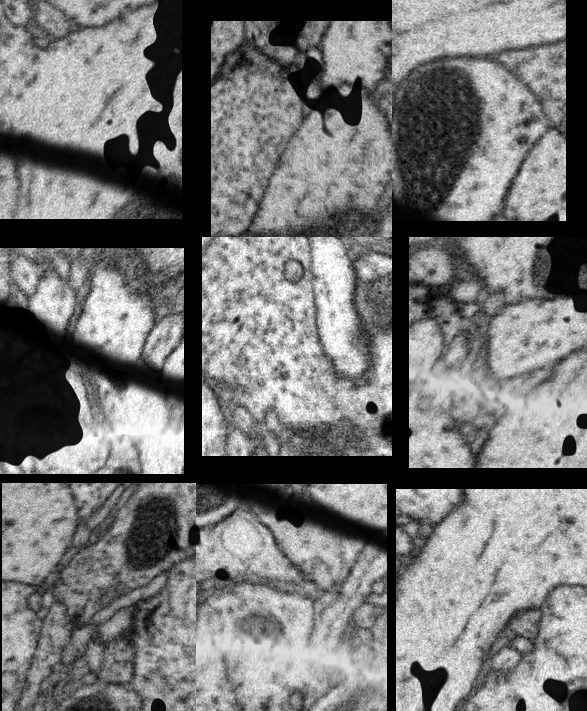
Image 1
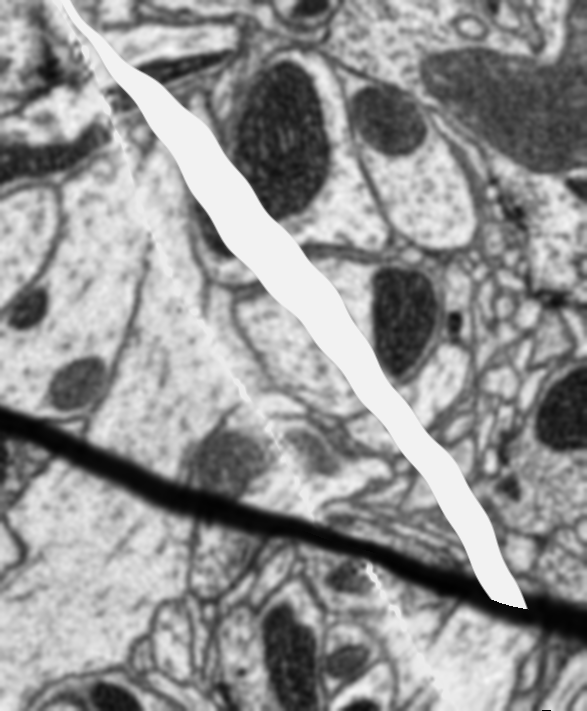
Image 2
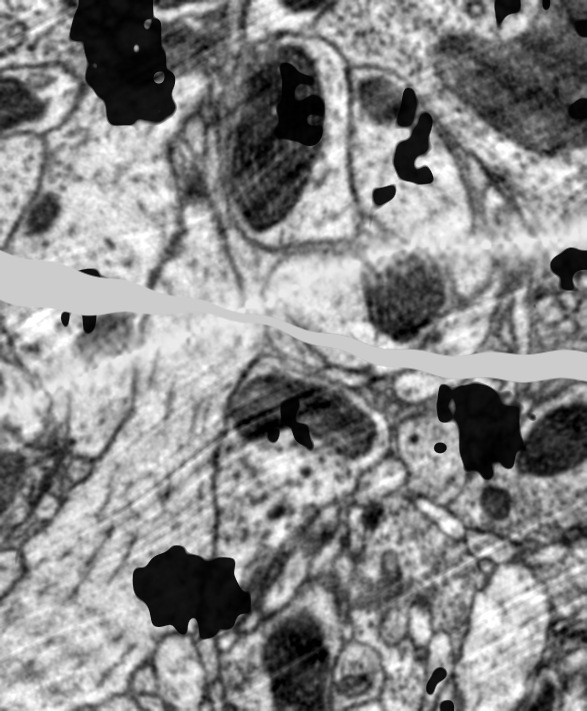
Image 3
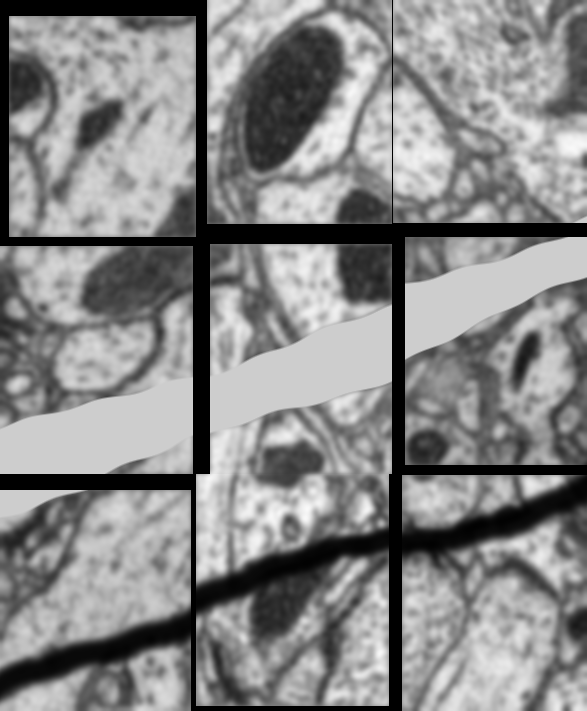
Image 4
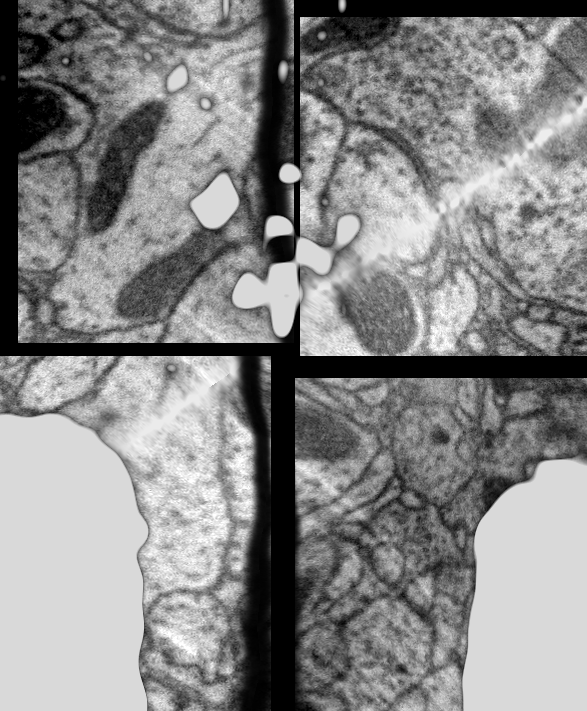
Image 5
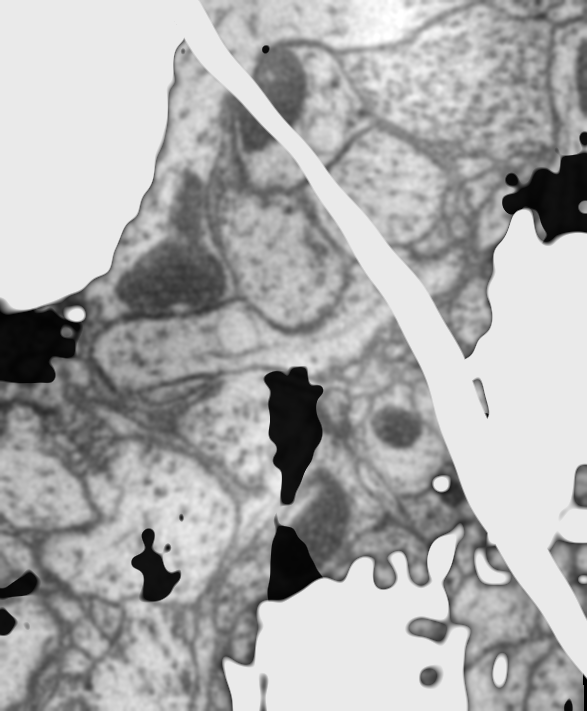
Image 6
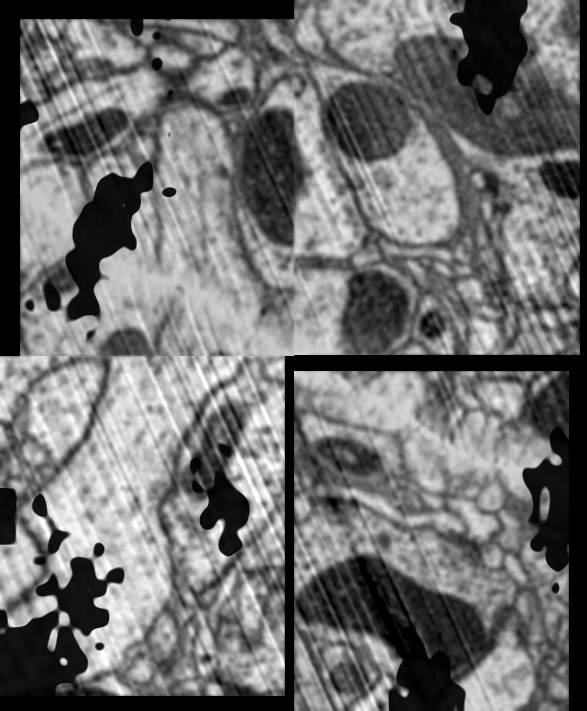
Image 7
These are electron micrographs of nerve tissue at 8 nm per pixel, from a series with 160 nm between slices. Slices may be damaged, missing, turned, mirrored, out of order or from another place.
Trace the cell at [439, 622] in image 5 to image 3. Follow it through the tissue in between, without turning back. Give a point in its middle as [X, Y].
[441, 655]

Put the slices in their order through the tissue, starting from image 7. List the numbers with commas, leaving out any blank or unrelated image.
7, 2, 3, 5, 4, 1, 6

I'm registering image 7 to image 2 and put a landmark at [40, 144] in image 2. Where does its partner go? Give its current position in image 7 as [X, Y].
[51, 132]

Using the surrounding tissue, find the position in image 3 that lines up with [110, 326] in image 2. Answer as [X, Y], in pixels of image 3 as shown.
[122, 264]

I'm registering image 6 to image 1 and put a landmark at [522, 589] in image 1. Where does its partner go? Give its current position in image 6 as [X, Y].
[108, 598]

